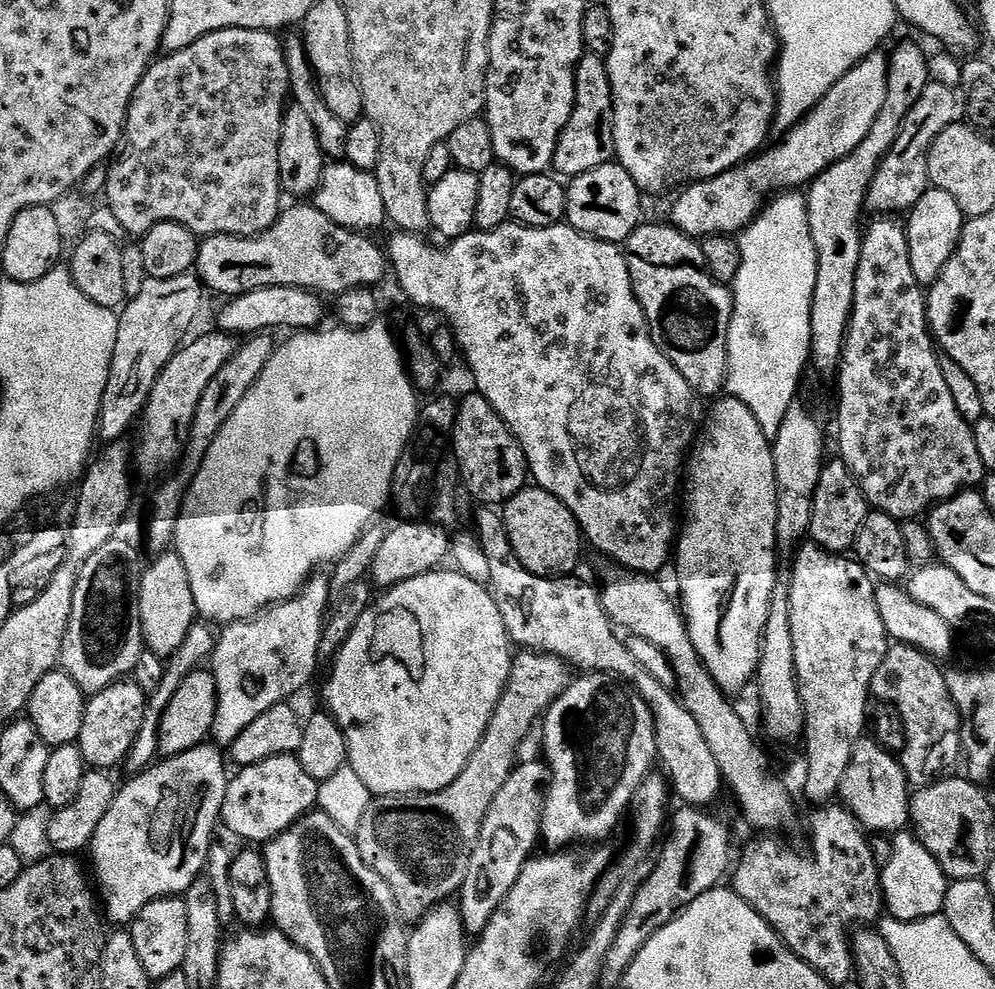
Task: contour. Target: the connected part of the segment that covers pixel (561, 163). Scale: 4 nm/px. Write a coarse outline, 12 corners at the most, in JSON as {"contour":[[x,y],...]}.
{"contour":[[605,57],[576,67],[574,110],[552,168],[564,178],[613,163]]}

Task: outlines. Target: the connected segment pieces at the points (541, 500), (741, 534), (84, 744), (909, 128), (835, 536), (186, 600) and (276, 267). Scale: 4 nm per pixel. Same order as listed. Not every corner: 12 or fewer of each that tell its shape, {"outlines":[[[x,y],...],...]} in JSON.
{"outlines":[[[525,486],[503,505],[514,554],[536,576],[575,573],[580,523]],[[717,399],[674,545],[694,650],[753,683],[776,589],[770,437]],[[131,680],[87,697],[78,747],[92,770],[123,765],[148,697]],[[931,82],[868,188],[869,213],[904,214],[930,187],[930,150],[957,123],[957,89]],[[839,458],[818,478],[808,536],[848,554],[870,505]],[[169,550],[138,576],[145,649],[167,658],[197,623],[190,578]],[[308,202],[257,236],[206,236],[195,275],[223,298],[372,288],[386,252]]]}

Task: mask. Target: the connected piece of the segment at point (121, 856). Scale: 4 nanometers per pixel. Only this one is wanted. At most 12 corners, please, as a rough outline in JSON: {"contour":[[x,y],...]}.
{"contour":[[215,743],[143,769],[90,845],[128,926],[201,879],[230,772]]}

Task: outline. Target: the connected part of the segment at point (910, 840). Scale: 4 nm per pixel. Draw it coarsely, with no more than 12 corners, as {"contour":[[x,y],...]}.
{"contour":[[911,830],[880,874],[887,915],[941,915],[950,881]]}

